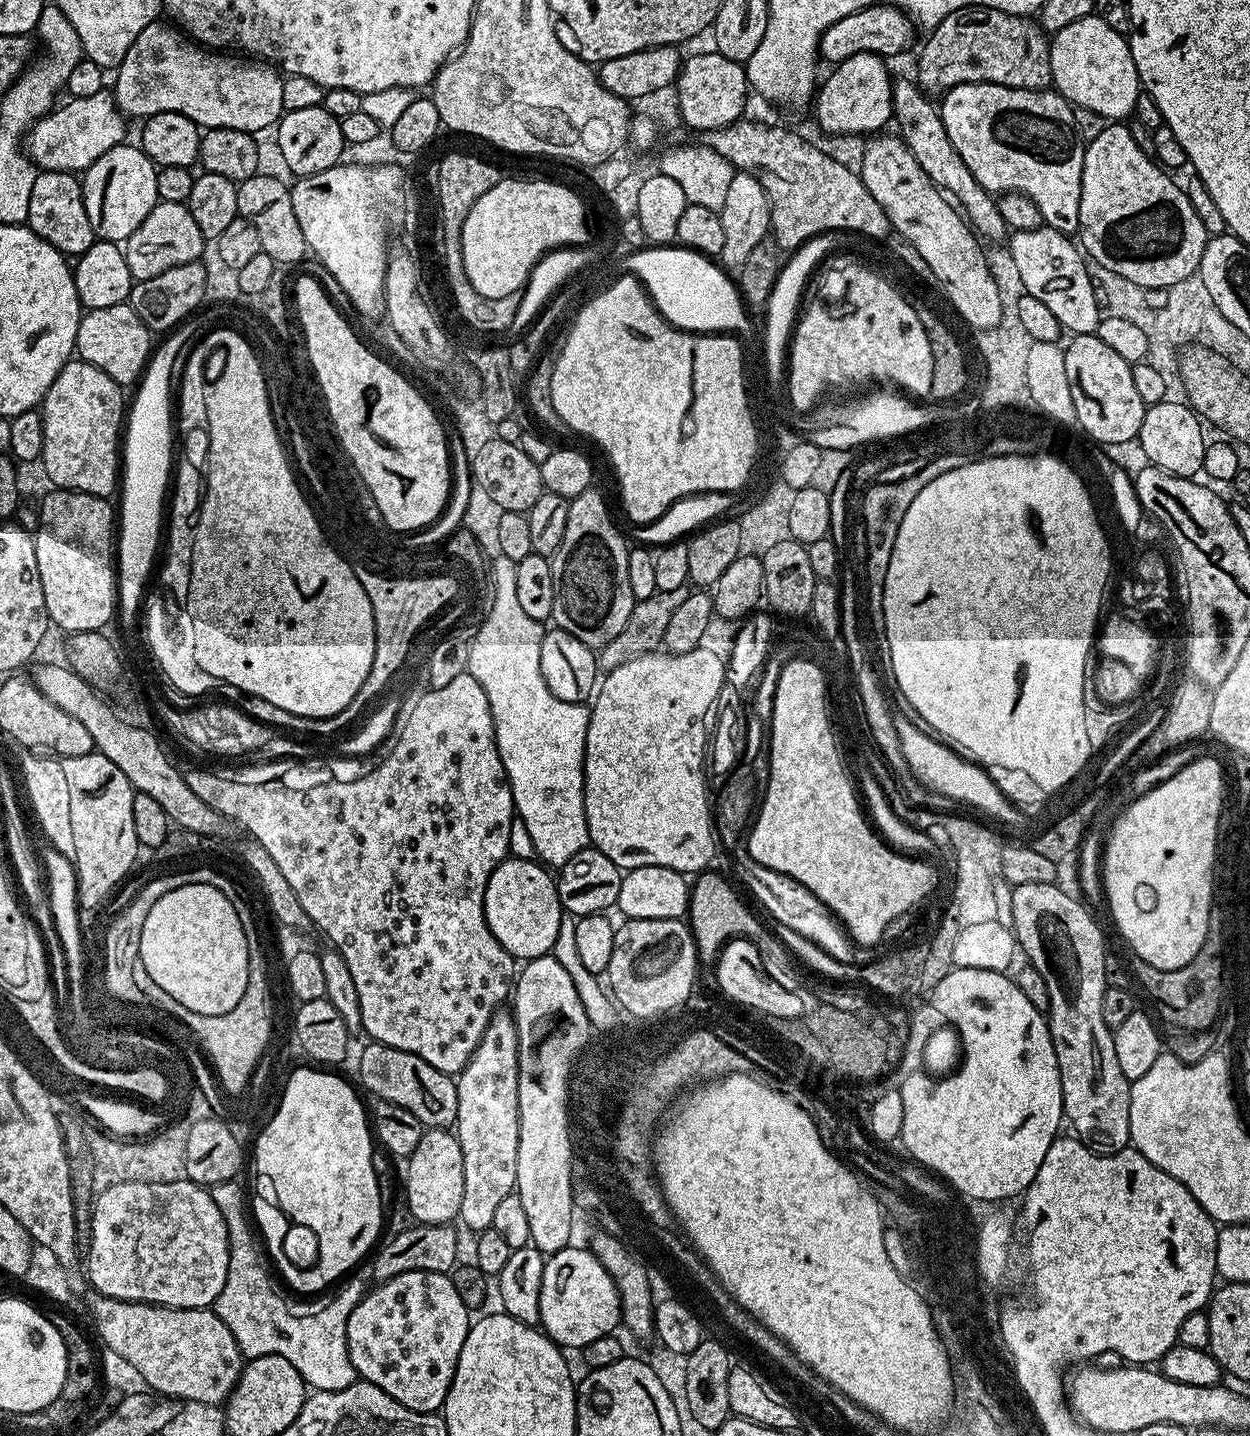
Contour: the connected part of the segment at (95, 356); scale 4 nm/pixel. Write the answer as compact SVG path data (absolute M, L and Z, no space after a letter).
M125 302L114 306L87 309L78 322L78 338L75 355L98 366L102 374L110 374L114 382L121 386L135 385L143 377L154 352L153 333L138 318L131 304Z

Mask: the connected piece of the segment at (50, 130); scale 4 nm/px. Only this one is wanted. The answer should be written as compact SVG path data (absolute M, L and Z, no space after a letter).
M107 91L85 100L69 99L67 103L65 108L57 107L48 115L40 117L26 133L26 152L37 169L80 174L98 162L106 150L125 143L126 116L117 108Z

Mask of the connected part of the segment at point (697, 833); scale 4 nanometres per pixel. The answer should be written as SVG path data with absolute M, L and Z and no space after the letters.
M696 647L688 653L674 653L657 650L647 652L644 656L635 656L622 666L611 669L608 676L599 681L598 691L590 704L588 713L588 729L586 730L586 746L584 747L584 805L586 806L586 826L591 847L596 848L610 862L614 862L621 870L641 868L642 866L662 866L675 872L699 874L709 867L708 864L718 851L717 830L714 827L714 812L708 809L708 788L704 785L706 759L700 744L706 742L706 709L708 700L716 696L716 688L720 688L720 672L725 668L726 661L718 658L718 654L710 654L710 650Z

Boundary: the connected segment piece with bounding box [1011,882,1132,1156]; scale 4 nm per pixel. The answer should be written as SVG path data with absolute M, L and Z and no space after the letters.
M1030 882L1029 884L1017 884L1013 887L1013 912L1014 924L1012 931L1016 934L1016 943L1019 951L1025 952L1027 963L1033 964L1046 978L1046 990L1050 990L1050 1006L1046 1013L1048 1029L1054 1042L1054 1054L1058 1058L1058 1070L1060 1071L1060 1085L1062 1086L1062 1102L1064 1103L1064 1115L1067 1123L1072 1123L1071 1131L1079 1139L1083 1140L1092 1152L1100 1152L1104 1156L1109 1156L1115 1152L1121 1152L1123 1148L1129 1147L1130 1144L1130 1090L1132 1085L1122 1074L1122 1066L1118 1066L1118 1054L1114 1054L1114 1038L1112 1037L1113 1029L1106 1026L1106 1018L1102 1018L1102 998L1104 997L1105 988L1109 987L1108 972L1104 969L1104 936L1100 933L1100 928L1096 925L1096 920L1071 896L1068 892L1063 892L1059 888L1059 883L1039 884Z

